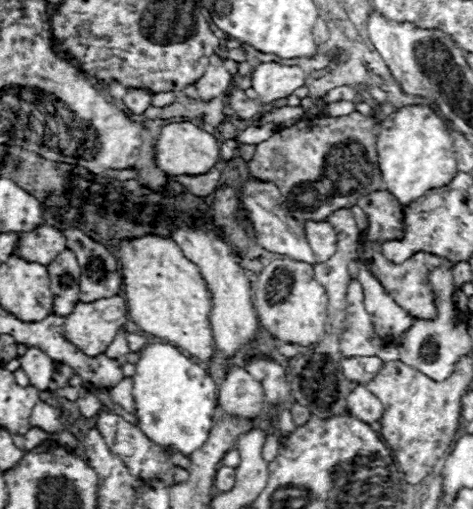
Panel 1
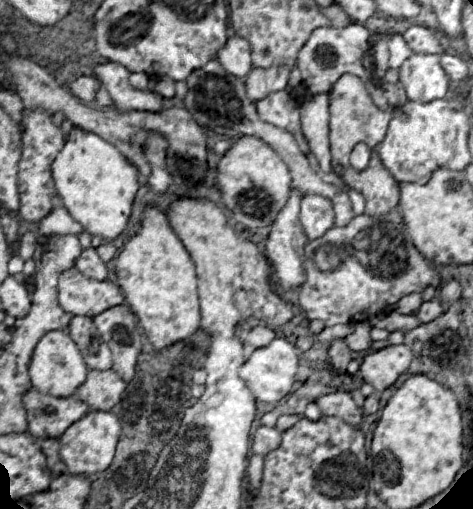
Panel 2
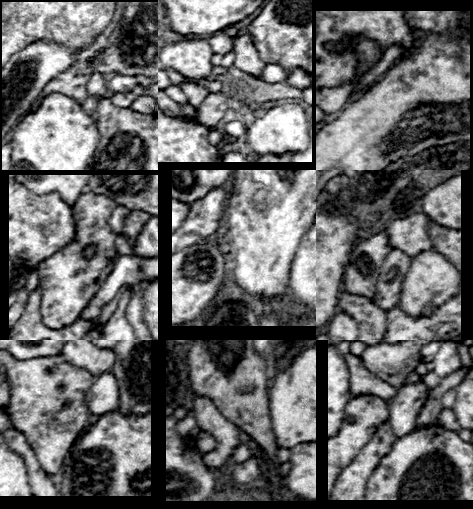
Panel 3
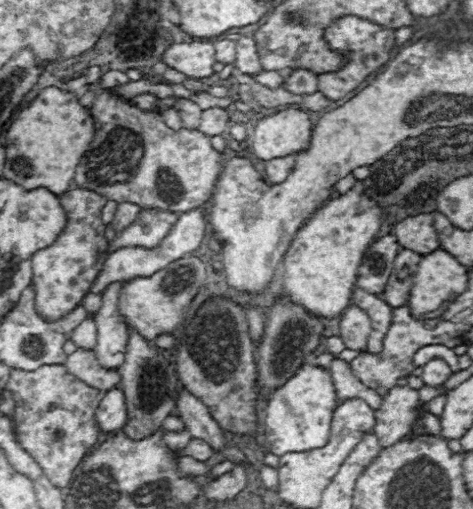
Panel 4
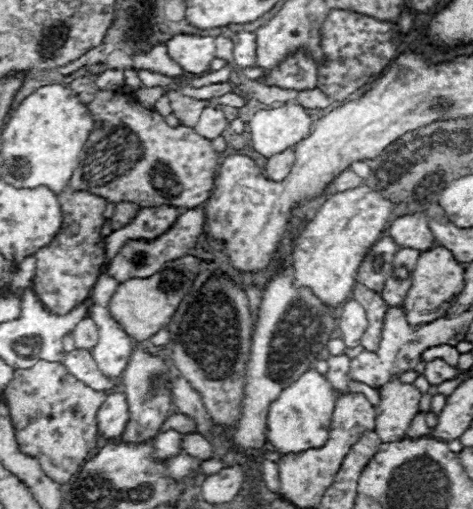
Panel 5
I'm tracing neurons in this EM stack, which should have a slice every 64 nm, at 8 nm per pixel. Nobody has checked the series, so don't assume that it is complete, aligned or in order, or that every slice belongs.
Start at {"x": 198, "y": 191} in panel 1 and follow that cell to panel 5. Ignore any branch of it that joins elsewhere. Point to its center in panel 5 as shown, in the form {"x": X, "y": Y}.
{"x": 278, "y": 167}

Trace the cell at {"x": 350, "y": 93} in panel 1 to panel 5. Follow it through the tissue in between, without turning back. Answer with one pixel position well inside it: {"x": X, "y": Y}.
{"x": 113, "y": 78}

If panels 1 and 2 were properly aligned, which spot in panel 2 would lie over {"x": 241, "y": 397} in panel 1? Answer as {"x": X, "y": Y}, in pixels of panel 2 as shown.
{"x": 149, "y": 142}

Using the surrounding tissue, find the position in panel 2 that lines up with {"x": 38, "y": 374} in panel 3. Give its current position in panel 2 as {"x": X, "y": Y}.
{"x": 298, "y": 30}

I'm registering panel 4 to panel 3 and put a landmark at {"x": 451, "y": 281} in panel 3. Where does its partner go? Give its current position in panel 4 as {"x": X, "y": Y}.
{"x": 463, "y": 281}

